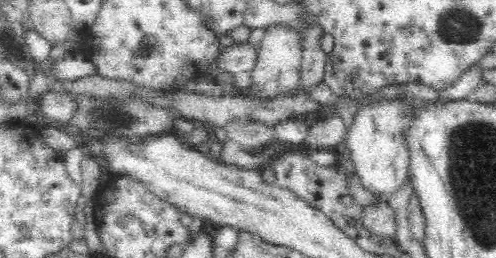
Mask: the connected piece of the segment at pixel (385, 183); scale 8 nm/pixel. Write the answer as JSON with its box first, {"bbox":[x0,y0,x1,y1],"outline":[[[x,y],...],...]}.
{"bbox":[336,100,409,203],"outline":[[[401,100],[382,101],[371,106],[362,105],[353,116],[351,125],[336,148],[351,160],[354,173],[361,185],[371,193],[373,203],[388,202],[407,182],[409,152],[402,141],[401,129],[405,127],[405,114],[401,113]]]}

